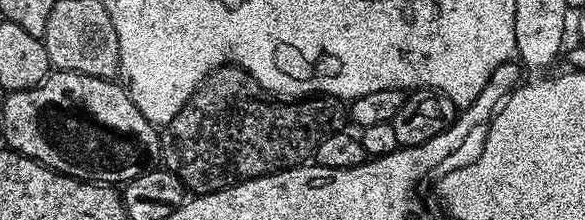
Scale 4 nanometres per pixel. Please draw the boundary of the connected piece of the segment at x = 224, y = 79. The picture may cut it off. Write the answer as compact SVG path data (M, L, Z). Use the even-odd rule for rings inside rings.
M236 63L213 70L194 91L191 99L187 99L179 115L175 115L175 119L171 119L171 123L160 130L161 161L164 168L170 169L185 184L186 190L194 194L214 193L228 189L231 185L239 185L242 181L253 181L269 173L295 169L312 158L313 150L319 147L323 139L346 128L347 109L342 98L309 95L299 107L277 105L277 101L269 101L269 97L265 97L265 93L253 85L248 73Z

